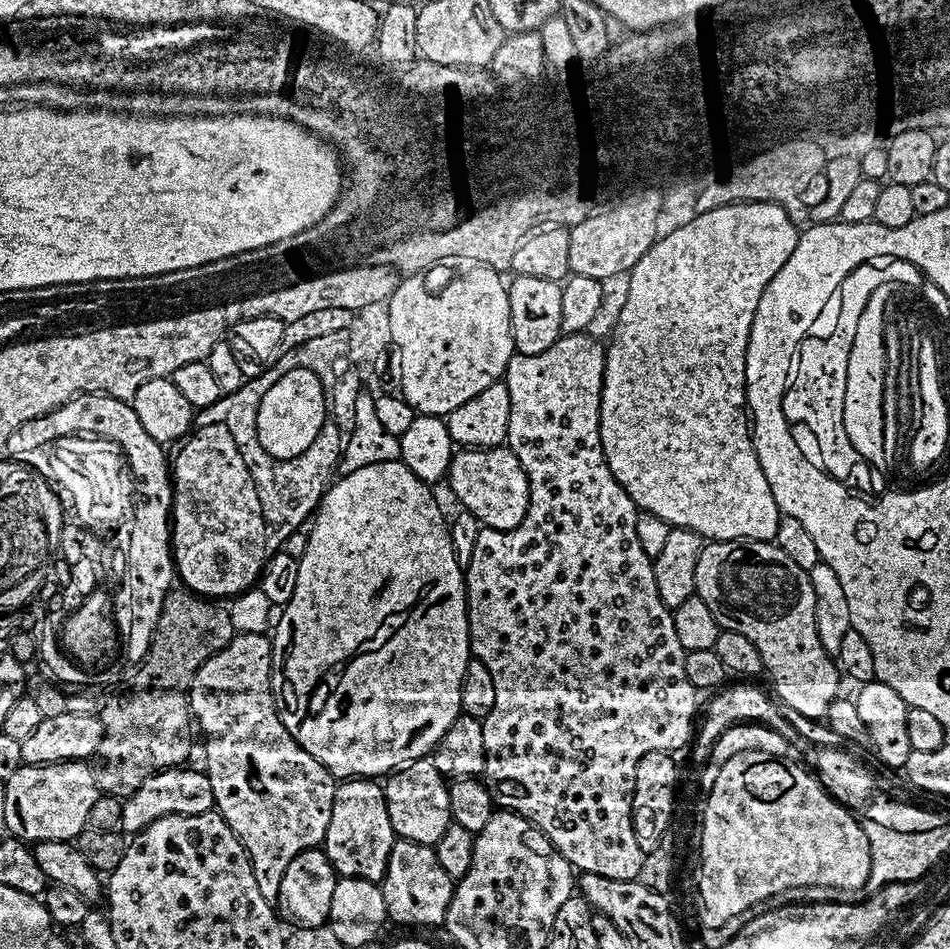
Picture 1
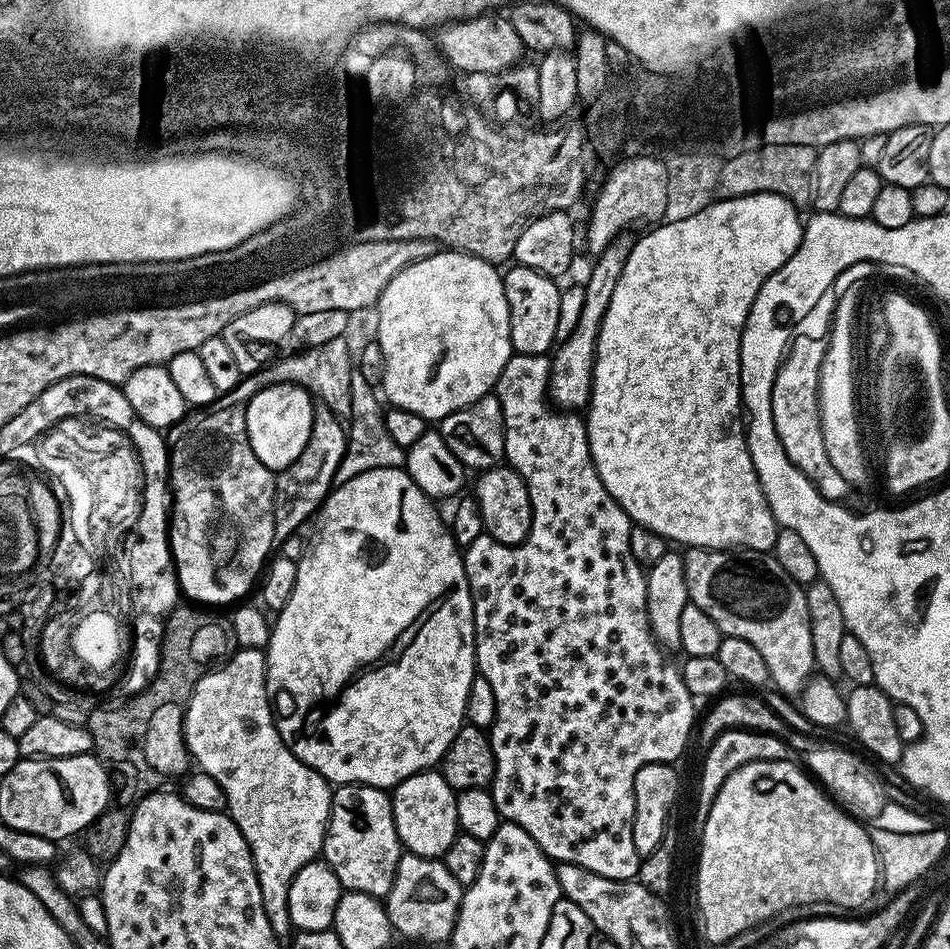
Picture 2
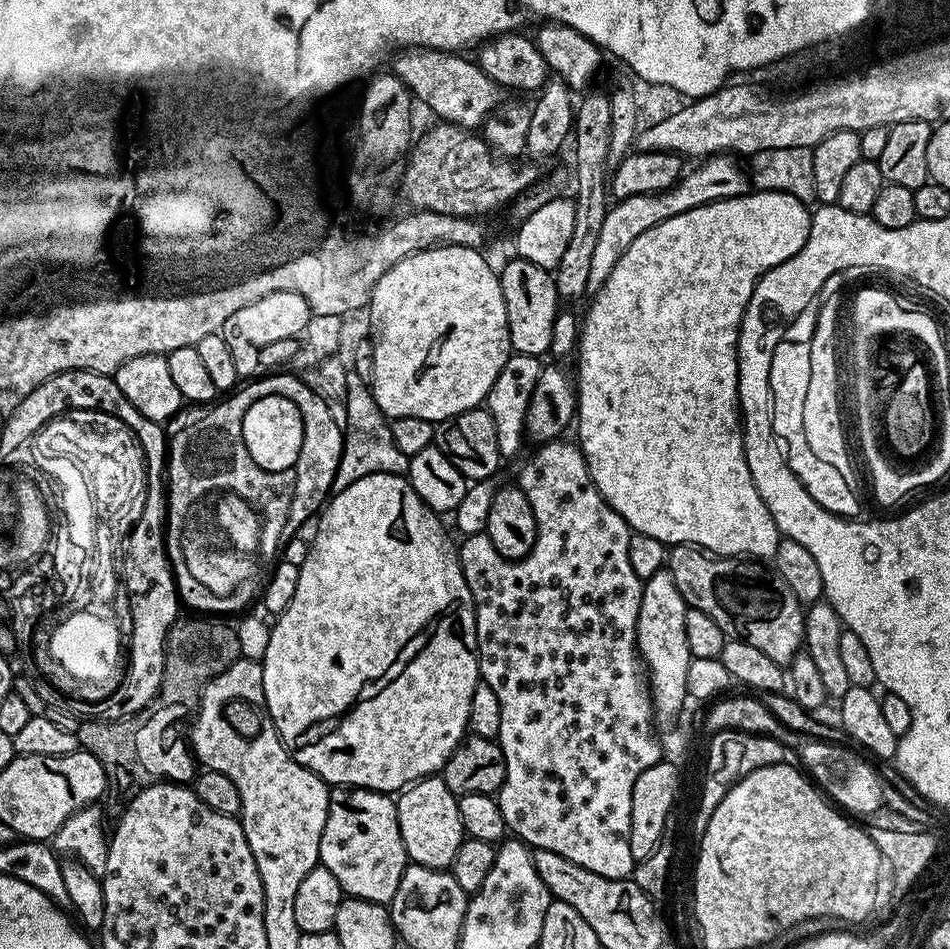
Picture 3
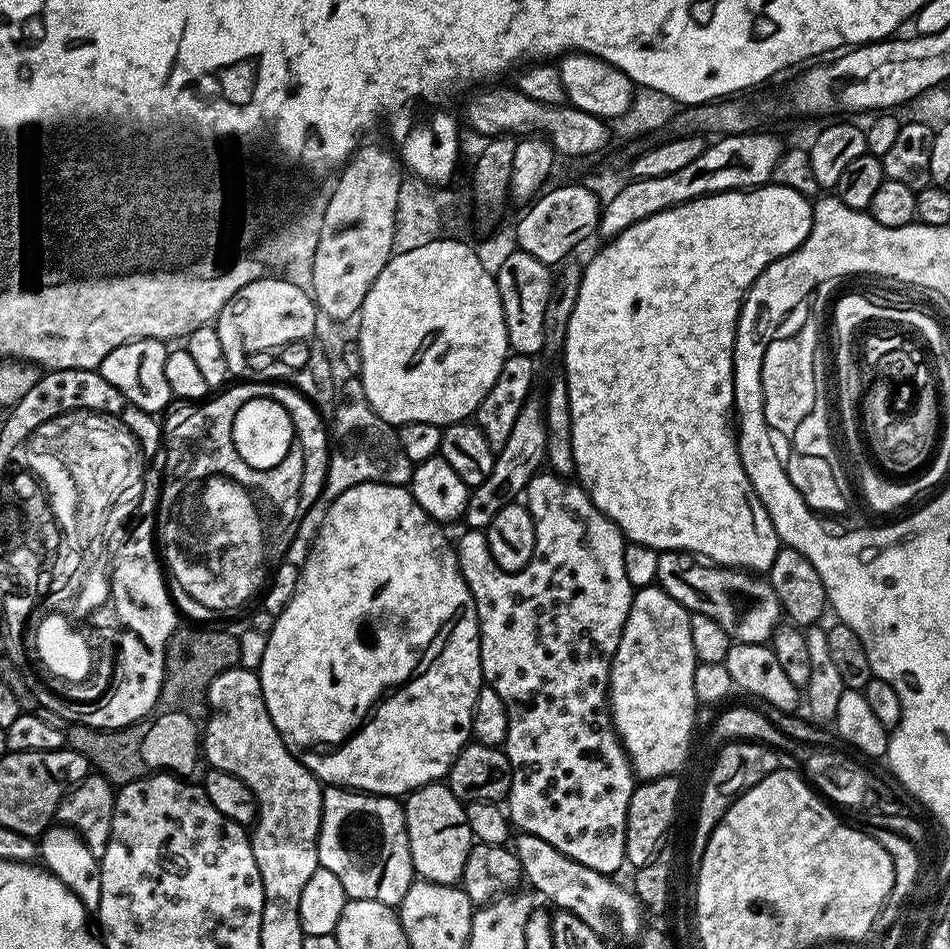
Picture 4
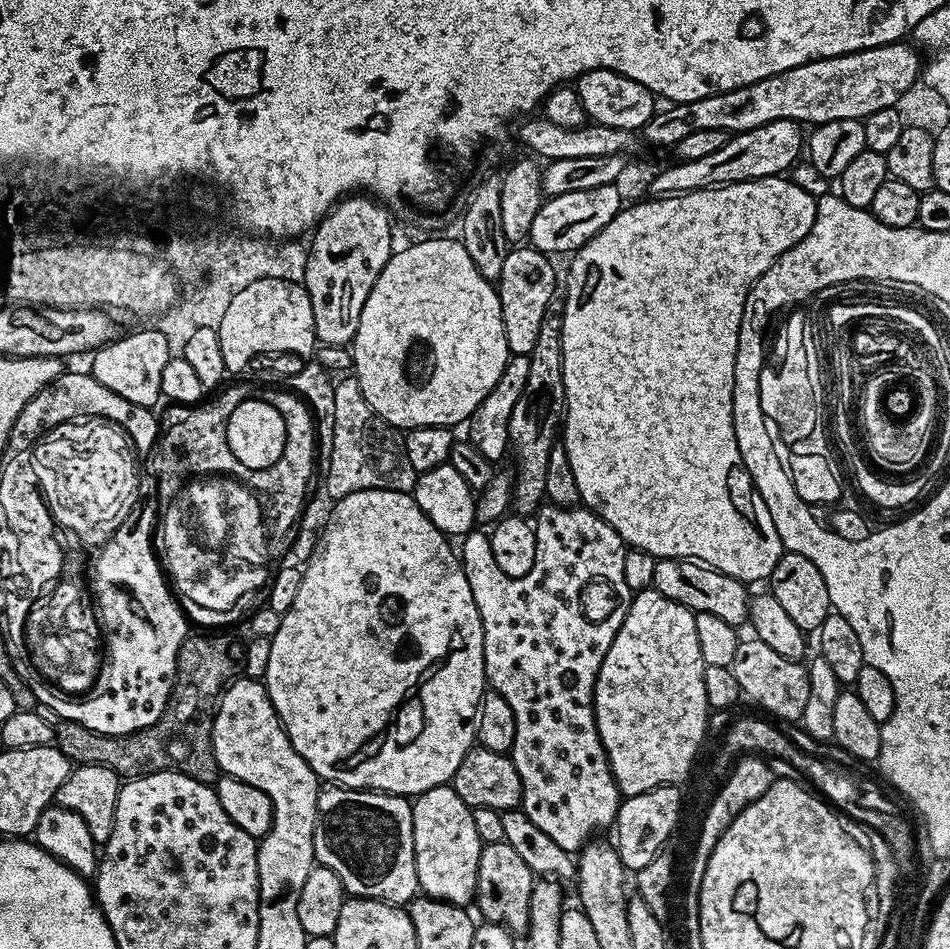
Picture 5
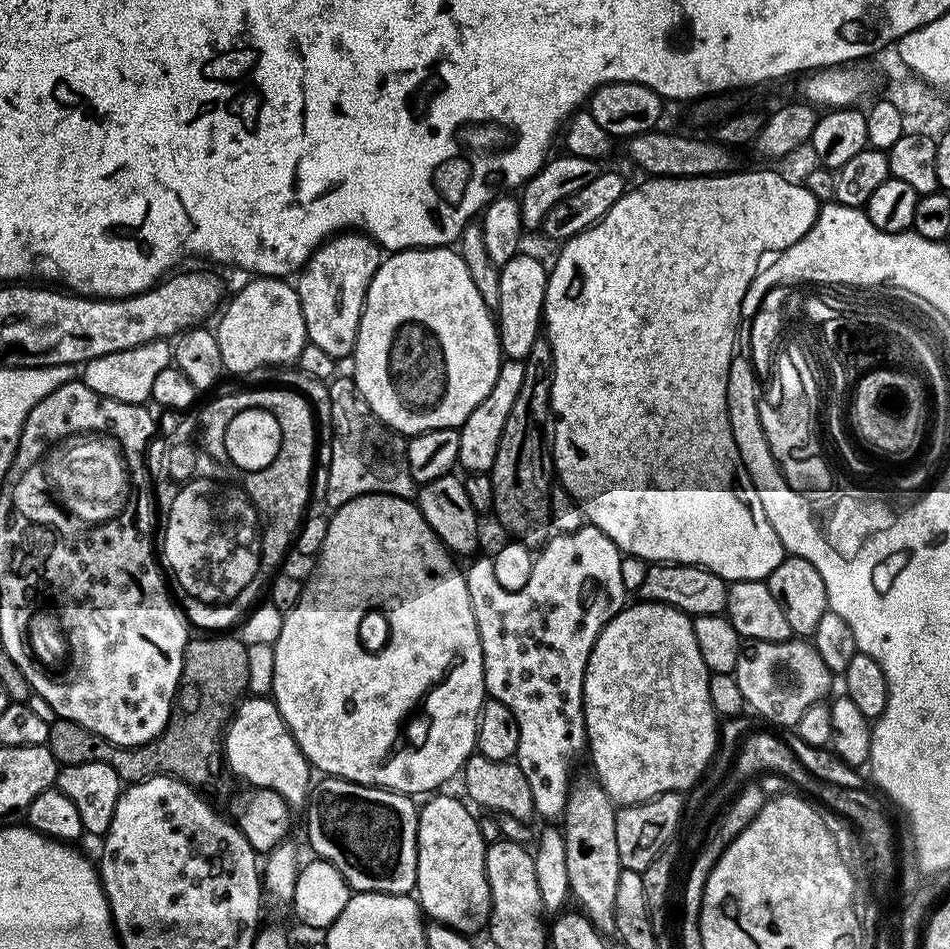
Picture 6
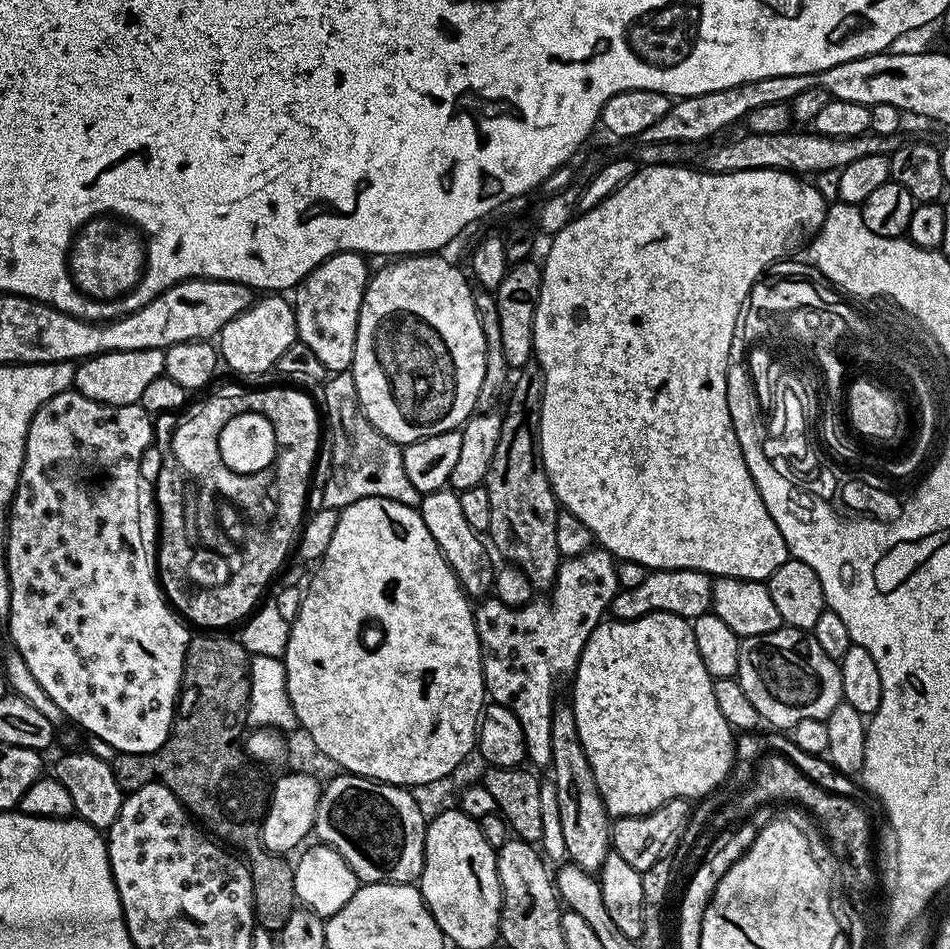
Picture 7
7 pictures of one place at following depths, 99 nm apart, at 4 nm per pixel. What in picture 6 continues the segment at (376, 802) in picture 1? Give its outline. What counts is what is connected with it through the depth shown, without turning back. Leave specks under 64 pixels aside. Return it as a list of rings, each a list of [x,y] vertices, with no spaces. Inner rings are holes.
[[[324,776],[315,781],[310,792],[310,799],[306,805],[308,812],[308,844],[313,848],[319,859],[330,862],[346,878],[349,888],[353,893],[357,892],[385,892],[395,896],[403,896],[411,893],[416,886],[418,874],[418,804],[411,795],[402,792],[391,792],[388,788],[374,788],[370,784],[355,784],[349,780],[339,780],[337,776]]]

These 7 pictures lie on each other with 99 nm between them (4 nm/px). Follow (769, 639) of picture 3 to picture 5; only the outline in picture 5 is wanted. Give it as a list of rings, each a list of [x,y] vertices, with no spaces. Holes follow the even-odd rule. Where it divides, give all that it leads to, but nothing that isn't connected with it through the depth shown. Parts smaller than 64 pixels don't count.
[[[667,558],[657,559],[654,566],[654,578],[652,587],[658,594],[686,606],[694,613],[709,612],[722,618],[722,622],[730,622],[737,626],[743,625],[748,619],[748,606],[750,603],[750,592],[747,592],[745,581],[735,580],[729,576],[723,576],[716,568],[709,568],[695,560],[669,560]]]

